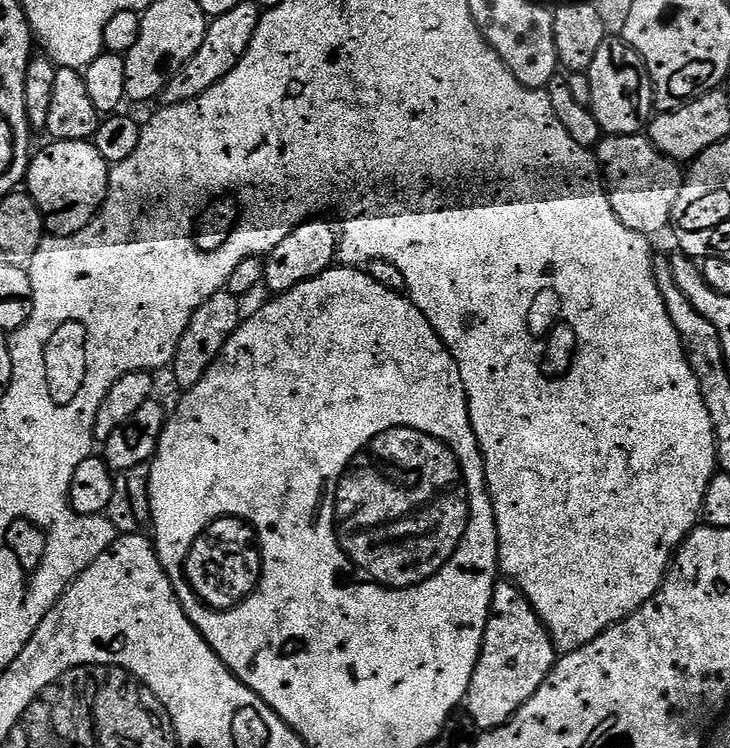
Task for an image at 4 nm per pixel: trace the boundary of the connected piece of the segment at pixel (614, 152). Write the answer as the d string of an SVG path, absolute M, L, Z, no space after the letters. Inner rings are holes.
M644 134L605 135L596 145L594 155L600 165L600 175L604 177L610 206L614 206L614 214L618 214L618 222L622 222L622 226L630 226L630 230L638 234L655 238L663 228L671 225L674 202L678 202L685 177L677 161L659 152Z

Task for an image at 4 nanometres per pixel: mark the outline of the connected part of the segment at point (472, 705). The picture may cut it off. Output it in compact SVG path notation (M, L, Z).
M511 580L499 581L492 595L492 612L486 622L478 666L470 678L466 709L477 729L501 728L542 686L558 659L556 645L540 616Z

